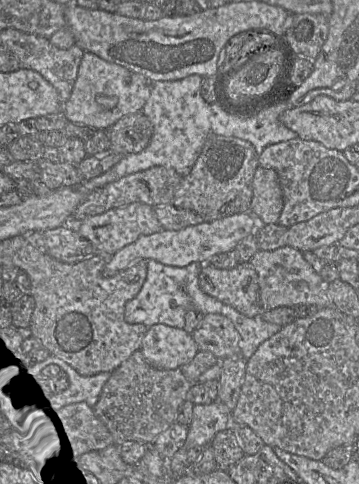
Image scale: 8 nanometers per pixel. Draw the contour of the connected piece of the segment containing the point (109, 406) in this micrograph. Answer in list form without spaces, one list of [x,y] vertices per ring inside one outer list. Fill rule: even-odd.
[[[138,350],[110,373],[96,404],[91,408],[91,414],[111,435],[112,445],[122,445],[127,442],[151,444],[161,432],[171,424],[176,423],[177,410],[187,399],[191,385],[192,383],[184,377],[180,369],[162,370],[155,368],[146,362]]]

